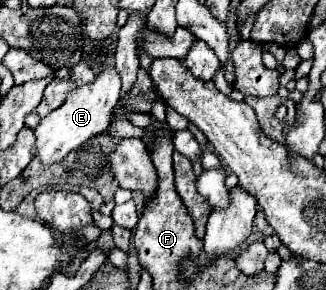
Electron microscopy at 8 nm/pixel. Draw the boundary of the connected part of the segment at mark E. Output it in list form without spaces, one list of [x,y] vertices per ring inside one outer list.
[[[104,68],[102,74],[96,76],[96,80],[88,86],[80,86],[68,94],[64,104],[56,110],[52,110],[48,116],[40,120],[40,124],[34,128],[34,156],[42,164],[56,164],[62,162],[74,148],[82,146],[86,140],[102,134],[110,122],[112,122],[112,110],[120,100],[120,78],[114,72],[114,68]]]

